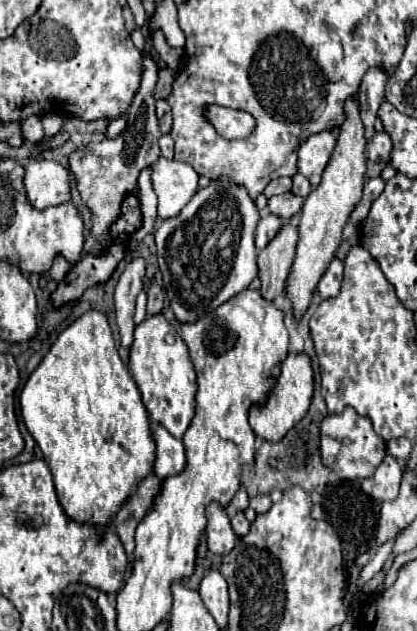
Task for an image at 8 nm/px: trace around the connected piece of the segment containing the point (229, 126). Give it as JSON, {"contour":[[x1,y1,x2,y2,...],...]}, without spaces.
{"contour":[[212,105,206,109,206,115,224,139,242,139,254,131,254,117,246,111]]}

